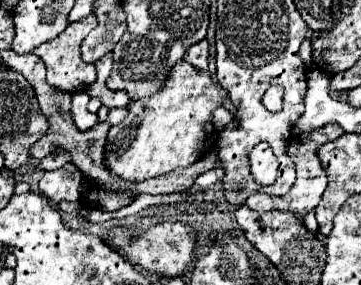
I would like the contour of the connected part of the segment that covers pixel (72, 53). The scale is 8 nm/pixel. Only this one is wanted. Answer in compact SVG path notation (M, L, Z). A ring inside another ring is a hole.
M88 16L88 18L82 18L78 22L72 22L72 24L68 24L68 28L60 36L56 36L54 40L50 40L46 44L40 44L34 50L34 54L40 56L44 60L44 64L46 64L46 70L48 70L46 80L48 80L50 86L74 94L74 92L86 90L90 84L96 82L96 66L82 62L82 54L80 54L82 40L90 34L90 30L96 28L96 24L98 24L96 16Z

